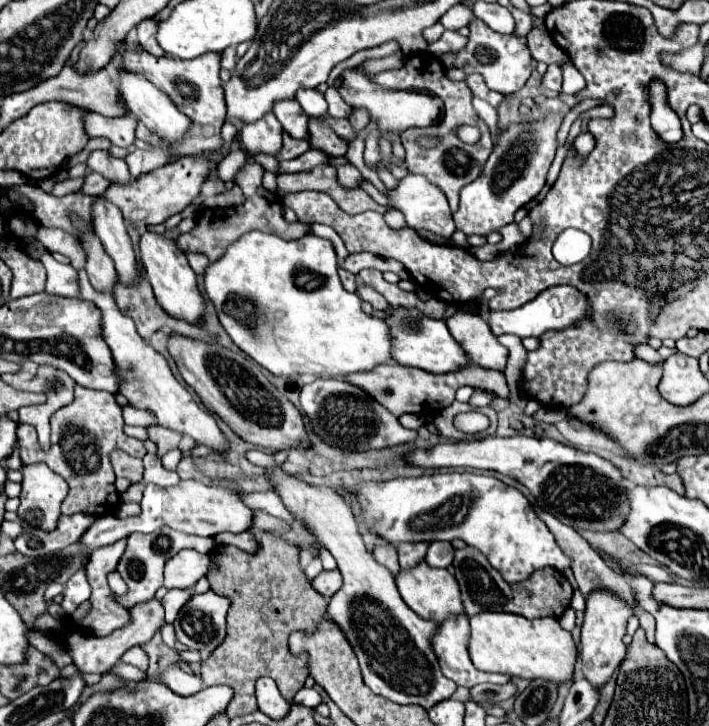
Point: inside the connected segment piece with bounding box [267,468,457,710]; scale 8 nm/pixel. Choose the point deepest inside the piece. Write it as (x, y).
(392, 643)

